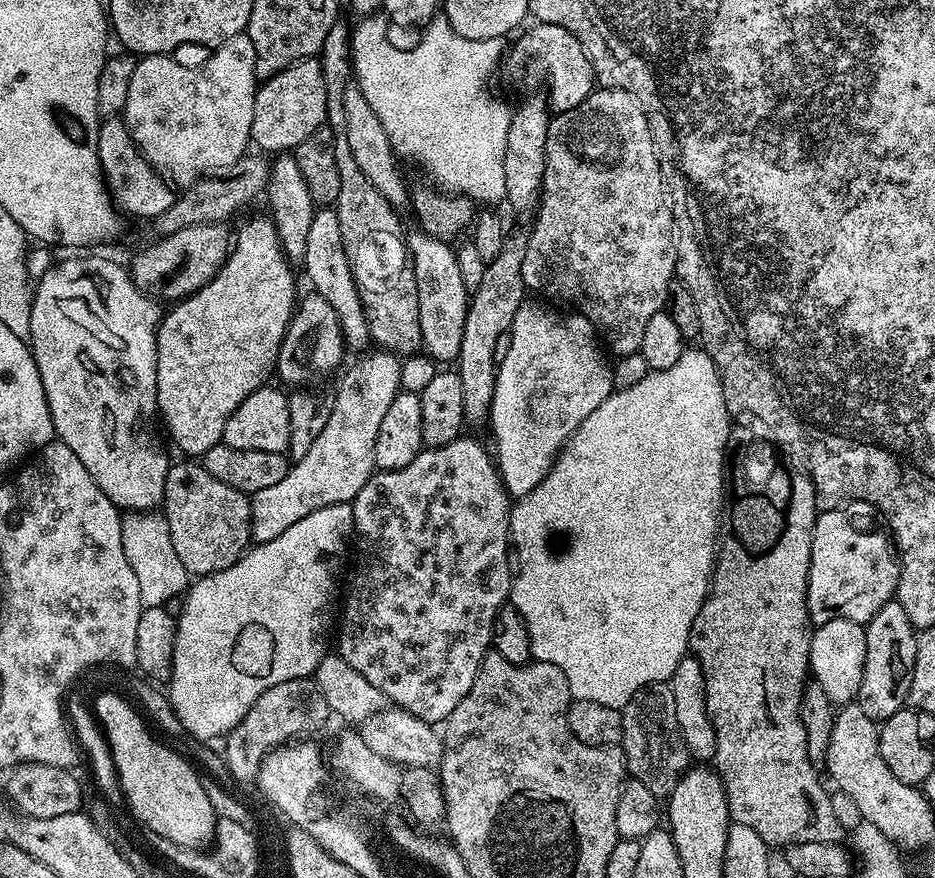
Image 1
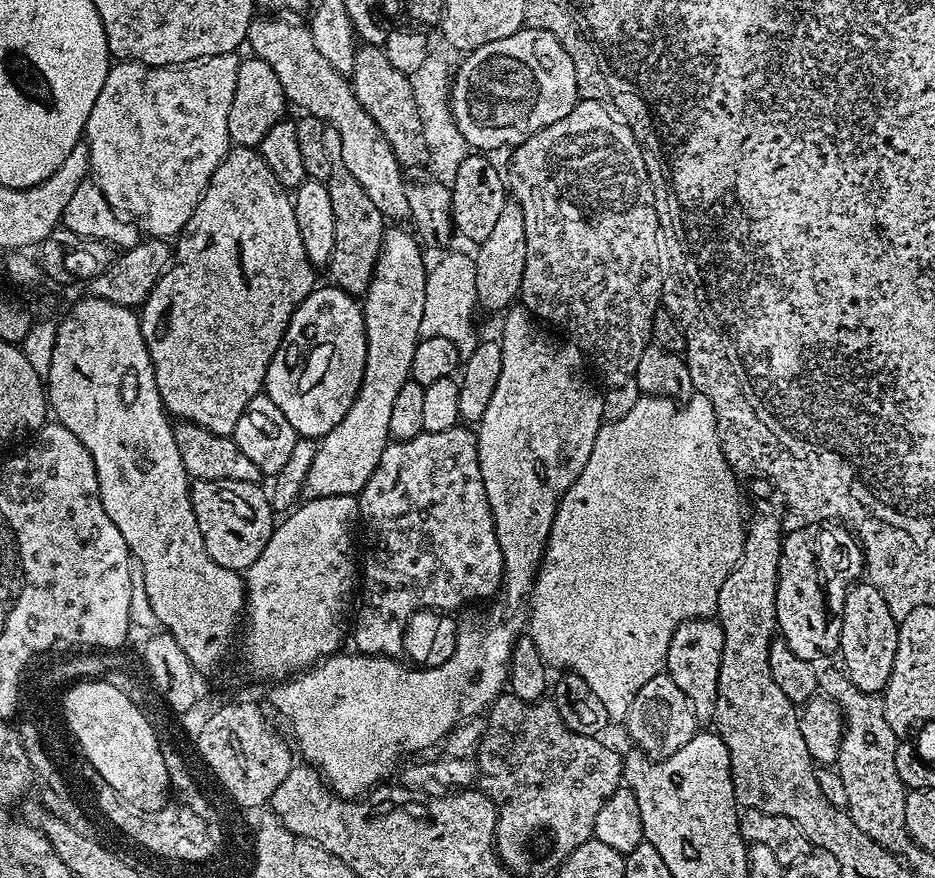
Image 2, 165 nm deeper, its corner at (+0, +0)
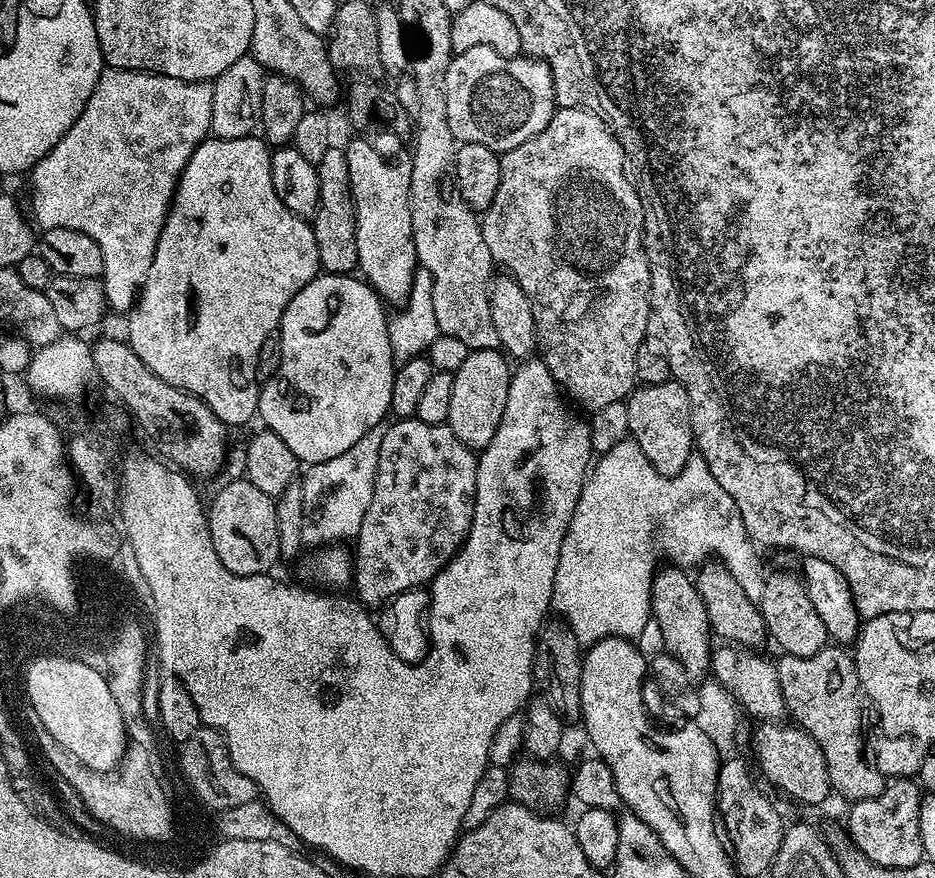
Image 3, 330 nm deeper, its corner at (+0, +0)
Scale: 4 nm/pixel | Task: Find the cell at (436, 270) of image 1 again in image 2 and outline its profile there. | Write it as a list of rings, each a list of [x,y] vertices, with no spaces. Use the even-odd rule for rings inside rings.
[[[292,18],[253,19],[248,27],[247,47],[251,55],[265,60],[278,74],[289,105],[297,104],[301,113],[322,118],[325,125],[340,139],[342,162],[350,174],[354,174],[373,200],[380,213],[387,221],[404,222],[409,219],[406,194],[404,193],[405,175],[398,158],[394,158],[394,150],[390,150],[390,142],[386,142],[386,134],[378,130],[378,122],[362,110],[362,102],[354,94],[349,77],[343,72],[334,70],[326,58],[314,46],[314,38],[307,23],[295,24]]]

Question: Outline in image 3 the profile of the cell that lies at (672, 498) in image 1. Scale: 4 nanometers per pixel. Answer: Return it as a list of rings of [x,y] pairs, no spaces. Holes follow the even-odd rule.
[[[629,438],[618,442],[618,446],[614,446],[614,450],[603,453],[591,465],[590,471],[584,481],[584,489],[580,491],[576,509],[570,518],[568,529],[562,542],[562,550],[558,558],[558,570],[554,574],[551,607],[554,609],[555,615],[563,620],[571,628],[572,633],[579,638],[581,645],[596,644],[598,641],[607,638],[607,636],[636,638],[636,635],[647,624],[648,627],[650,624],[650,617],[652,616],[652,580],[658,571],[656,559],[659,558],[660,552],[668,559],[665,561],[671,562],[676,566],[689,566],[688,564],[699,566],[715,558],[719,563],[723,564],[726,570],[730,570],[730,574],[742,586],[746,598],[758,602],[762,598],[766,576],[765,573],[760,573],[760,560],[756,557],[756,551],[758,551],[757,545],[750,538],[750,534],[742,522],[742,514],[738,514],[738,506],[734,502],[734,498],[730,498],[730,494],[726,494],[726,490],[722,490],[722,486],[718,486],[718,478],[714,478],[714,474],[710,474],[710,470],[706,466],[704,459],[698,454],[694,454],[688,459],[686,466],[682,466],[682,470],[677,476],[663,476],[653,470],[650,458],[646,458],[646,454],[642,454],[642,446],[638,446],[636,440]]]

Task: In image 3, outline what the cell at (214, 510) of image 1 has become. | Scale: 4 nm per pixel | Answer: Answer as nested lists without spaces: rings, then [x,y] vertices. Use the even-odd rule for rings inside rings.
[[[232,478],[230,482],[207,505],[206,515],[210,526],[210,538],[214,542],[214,550],[218,550],[218,558],[222,558],[222,566],[239,576],[263,576],[273,571],[272,567],[280,560],[278,544],[278,527],[275,522],[276,501],[271,496],[262,494],[258,486],[254,486],[246,478]]]

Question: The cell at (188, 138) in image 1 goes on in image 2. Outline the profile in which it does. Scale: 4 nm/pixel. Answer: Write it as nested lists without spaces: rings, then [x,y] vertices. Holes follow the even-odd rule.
[[[227,52],[217,56],[208,56],[204,60],[194,60],[191,64],[177,64],[170,68],[151,68],[149,64],[135,62],[116,62],[109,67],[106,82],[102,82],[102,91],[98,93],[98,102],[94,102],[94,110],[90,110],[90,118],[84,127],[84,136],[90,152],[90,176],[102,190],[105,198],[112,203],[113,208],[125,217],[138,222],[139,227],[149,237],[179,237],[186,222],[190,222],[214,170],[218,170],[221,162],[228,157],[228,153],[233,147],[230,138],[230,106],[234,103],[234,88],[238,86],[240,61],[241,57],[236,52]]]

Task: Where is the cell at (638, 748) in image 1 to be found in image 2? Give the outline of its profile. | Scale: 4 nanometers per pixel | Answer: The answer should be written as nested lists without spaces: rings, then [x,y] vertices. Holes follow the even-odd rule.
[[[661,674],[650,678],[650,682],[634,694],[634,702],[630,702],[630,710],[626,710],[622,728],[628,731],[629,738],[636,743],[633,745],[644,755],[652,760],[665,760],[696,736],[698,721],[686,694],[678,690],[674,678]]]

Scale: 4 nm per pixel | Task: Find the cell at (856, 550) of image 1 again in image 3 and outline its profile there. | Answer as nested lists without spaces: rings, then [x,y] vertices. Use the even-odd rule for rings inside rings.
[[[776,572],[764,581],[762,598],[758,601],[762,618],[768,627],[769,637],[789,656],[813,656],[829,643],[830,637],[818,610],[810,606],[810,598],[804,589],[804,581],[799,575],[791,576],[788,572]]]

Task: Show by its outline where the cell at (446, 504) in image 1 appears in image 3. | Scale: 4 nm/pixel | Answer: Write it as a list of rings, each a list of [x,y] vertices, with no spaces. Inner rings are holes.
[[[400,418],[384,430],[382,450],[370,510],[362,518],[360,533],[354,537],[354,589],[361,604],[376,610],[393,596],[411,588],[431,585],[434,577],[452,561],[468,537],[476,501],[477,453],[467,448],[447,424],[431,424],[415,418]]]

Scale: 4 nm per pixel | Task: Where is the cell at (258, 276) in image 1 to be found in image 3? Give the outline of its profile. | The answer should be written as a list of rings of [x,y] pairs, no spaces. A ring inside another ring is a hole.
[[[259,135],[243,136],[242,138],[222,138],[221,136],[209,138],[197,146],[190,162],[184,167],[180,180],[176,183],[176,195],[172,197],[172,207],[168,209],[168,216],[162,226],[162,234],[158,238],[158,246],[154,250],[154,262],[150,262],[150,274],[146,274],[144,287],[131,312],[127,313],[128,333],[126,339],[129,346],[142,358],[142,362],[162,382],[170,382],[170,386],[180,388],[196,396],[225,426],[244,424],[251,416],[257,415],[260,407],[261,385],[256,384],[256,363],[260,360],[260,351],[264,348],[264,339],[268,331],[279,329],[280,319],[290,306],[290,298],[302,290],[321,271],[318,258],[318,242],[312,233],[311,223],[305,217],[295,216],[285,206],[282,198],[274,191],[274,178],[270,174],[272,152],[269,145]]]

